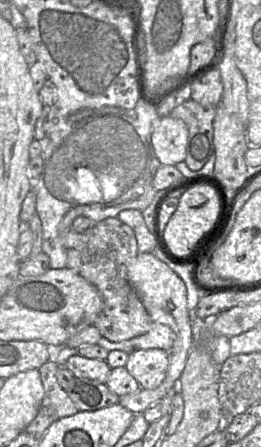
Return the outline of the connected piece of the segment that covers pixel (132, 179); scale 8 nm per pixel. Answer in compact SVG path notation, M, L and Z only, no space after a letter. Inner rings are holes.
M141 98L133 109L114 106L84 108L72 113L63 128L42 139L44 163L38 179L33 181L36 192L36 213L42 224L42 251L50 259L51 269L67 267L66 248L62 243L63 233L72 229L76 217L84 216L94 222L100 222L127 209L145 210L157 195L154 188L155 175L162 165L153 144L152 132L159 118L159 102Z

